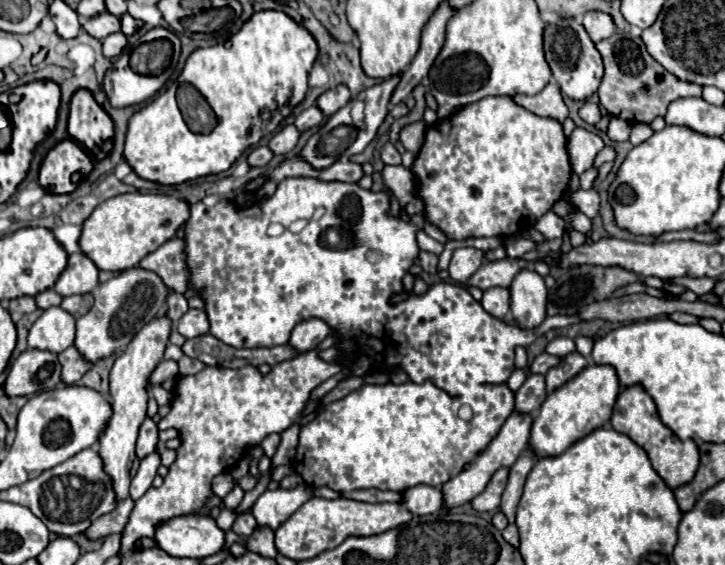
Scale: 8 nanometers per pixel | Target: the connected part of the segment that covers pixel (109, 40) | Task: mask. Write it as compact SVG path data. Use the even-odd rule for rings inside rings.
M112 33L102 41L102 51L106 57L116 57L122 53L122 49L126 47L126 35L124 33Z

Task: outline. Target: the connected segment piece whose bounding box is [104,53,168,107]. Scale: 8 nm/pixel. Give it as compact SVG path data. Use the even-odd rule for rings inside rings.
M122 53L118 61L106 71L104 91L112 107L128 107L150 99L167 81L168 68L160 75L138 75L130 69L128 55Z

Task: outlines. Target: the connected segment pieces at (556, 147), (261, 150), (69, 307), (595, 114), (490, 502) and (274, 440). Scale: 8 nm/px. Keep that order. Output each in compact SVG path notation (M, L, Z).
M484 97L430 125L410 171L414 173L414 193L424 201L426 221L444 231L448 239L506 239L532 229L534 223L564 195L572 173L562 125L554 119L530 113L514 103L512 97Z
M262 145L262 147L256 147L256 149L248 155L248 165L250 165L250 167L266 167L272 157L274 157L272 151L270 151L266 145Z
M84 293L84 295L70 295L70 297L64 297L60 307L66 309L74 319L82 317L84 313L88 313L88 309L92 307L94 303L94 295L92 293Z
M586 101L582 107L580 107L580 117L582 117L582 121L586 121L586 123L590 123L590 125L596 125L598 121L600 121L600 109L598 109L598 105L594 105L592 101Z
M502 467L492 475L488 487L476 499L472 499L472 507L476 511L494 511L494 509L498 509L502 491L506 487L506 481L508 481L508 469Z
M272 433L272 435L268 435L260 445L262 445L262 449L264 449L264 453L266 453L266 457L274 457L274 453L276 453L276 447L278 447L278 443L280 443L280 435L276 435L276 433Z

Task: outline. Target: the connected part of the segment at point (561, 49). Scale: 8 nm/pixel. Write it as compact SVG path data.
M562 19L554 25L546 25L544 51L546 51L546 61L552 69L552 75L566 97L574 101L586 101L592 93L598 91L602 73L604 73L602 57L580 23L576 23L574 19Z

